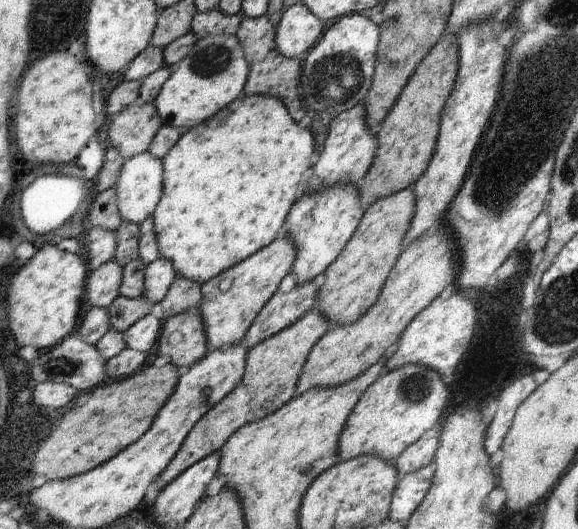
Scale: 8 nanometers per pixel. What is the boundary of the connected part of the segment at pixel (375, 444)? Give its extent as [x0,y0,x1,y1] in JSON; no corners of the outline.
[338,364,447,462]

